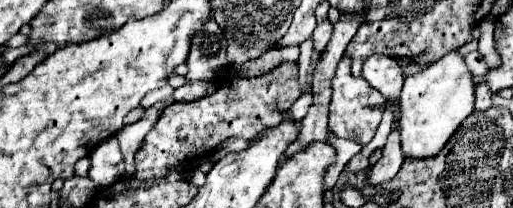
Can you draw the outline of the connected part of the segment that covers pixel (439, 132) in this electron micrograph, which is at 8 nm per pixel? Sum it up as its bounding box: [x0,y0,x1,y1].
[401,51,475,159]

